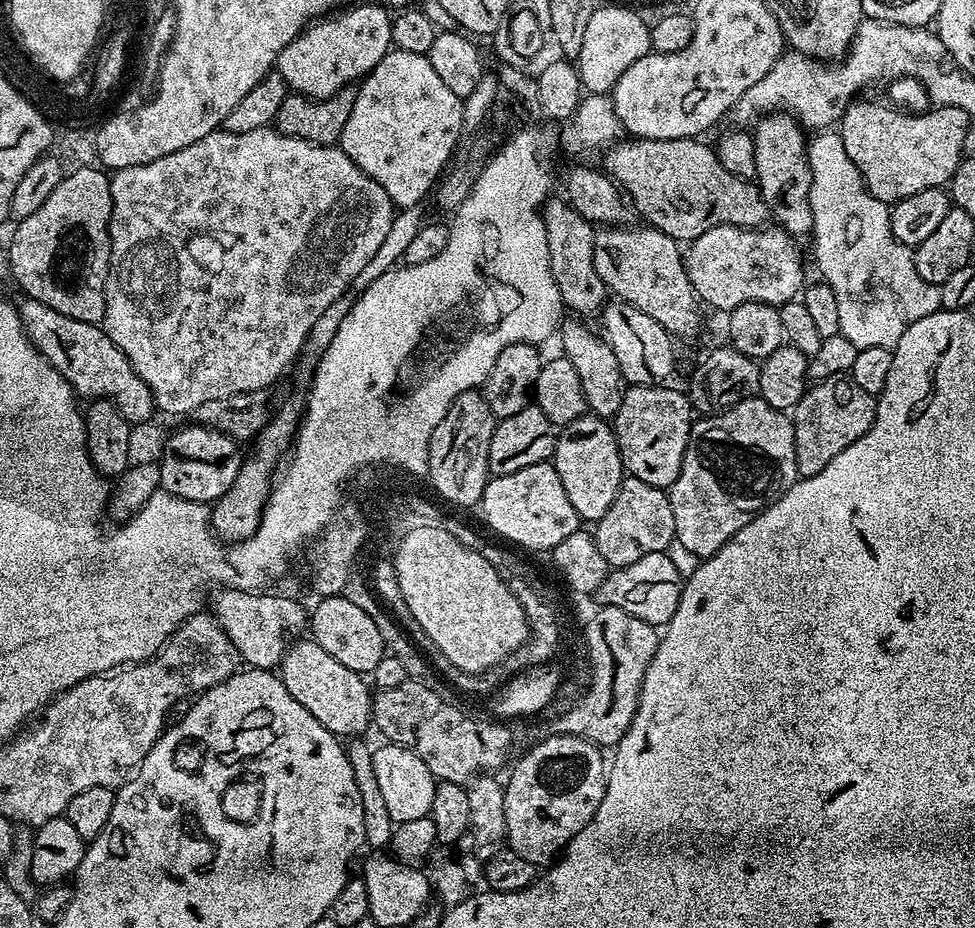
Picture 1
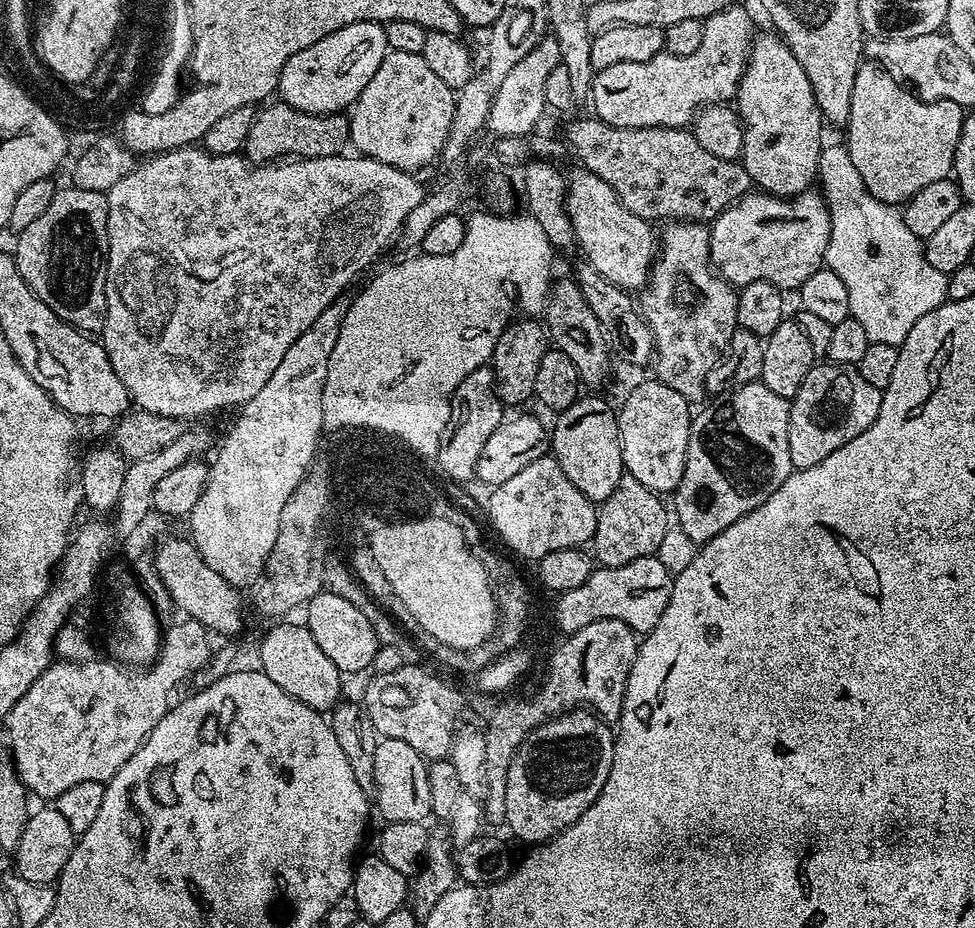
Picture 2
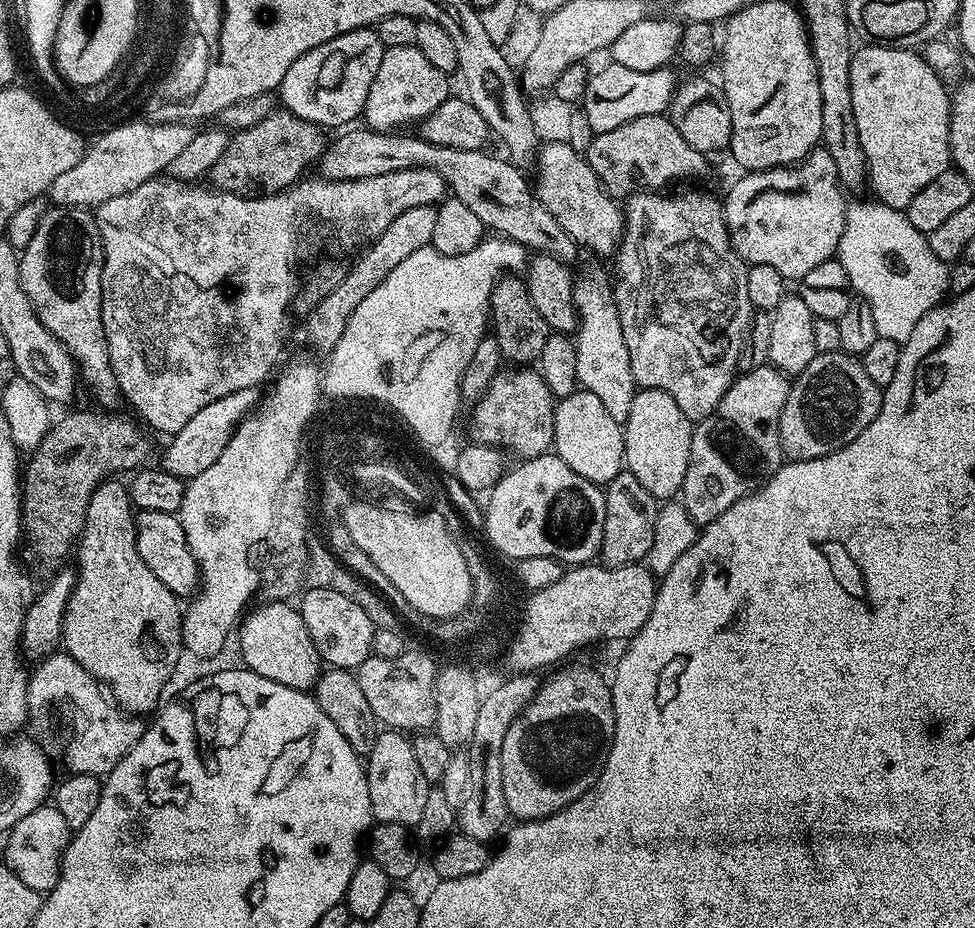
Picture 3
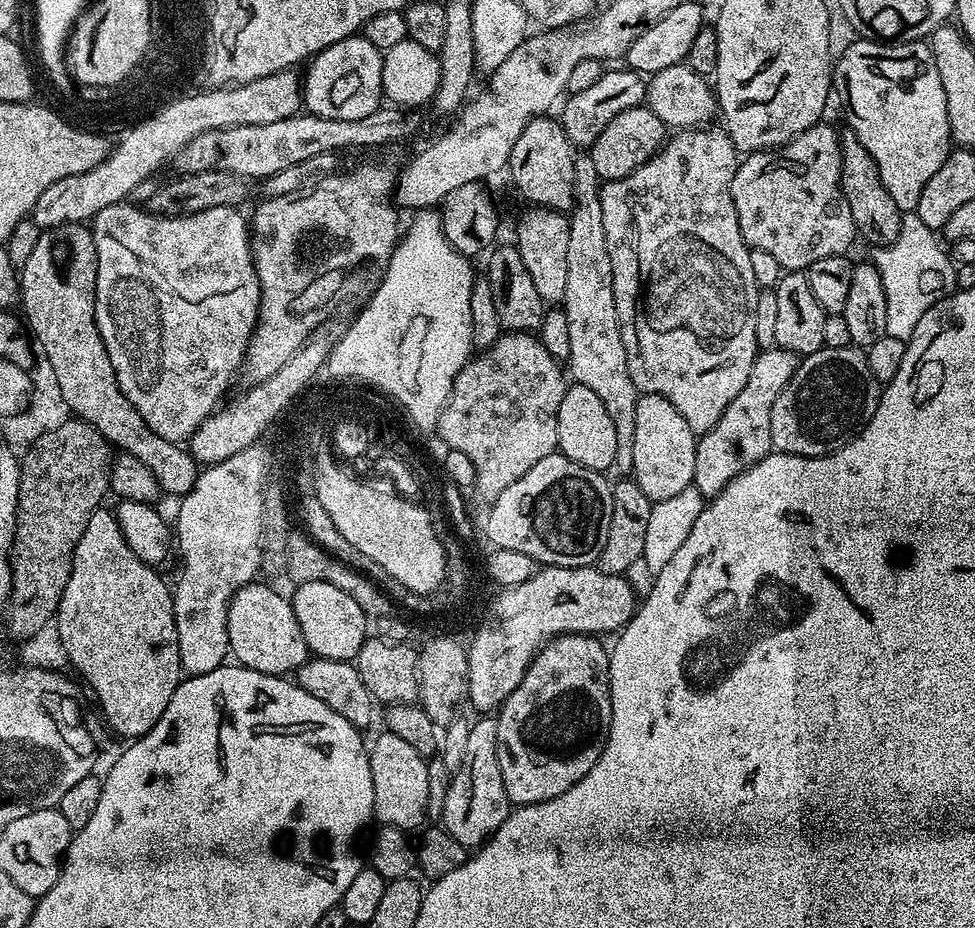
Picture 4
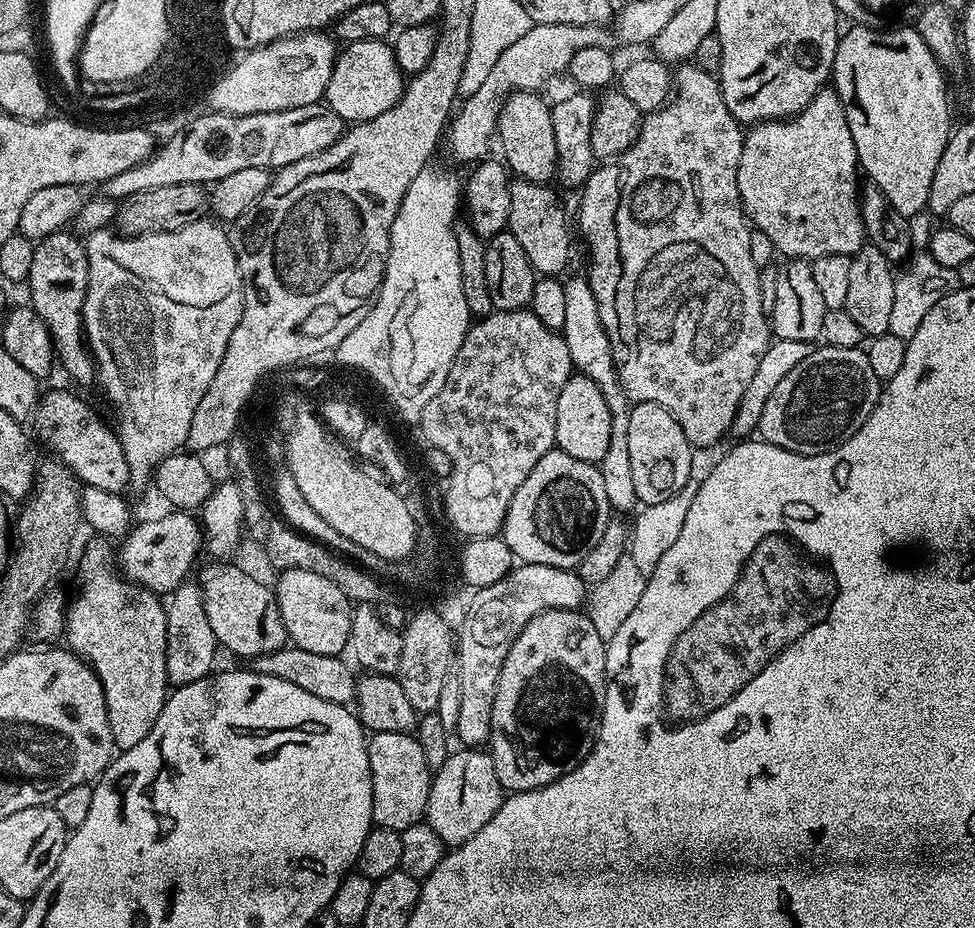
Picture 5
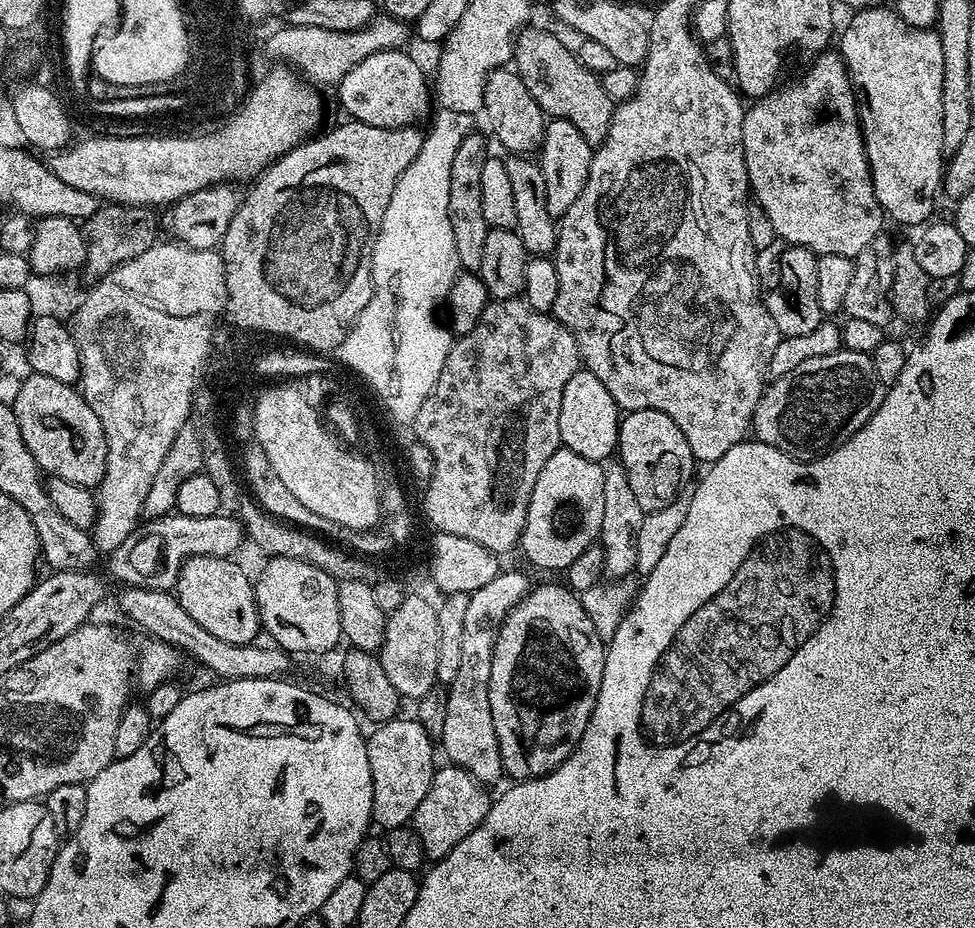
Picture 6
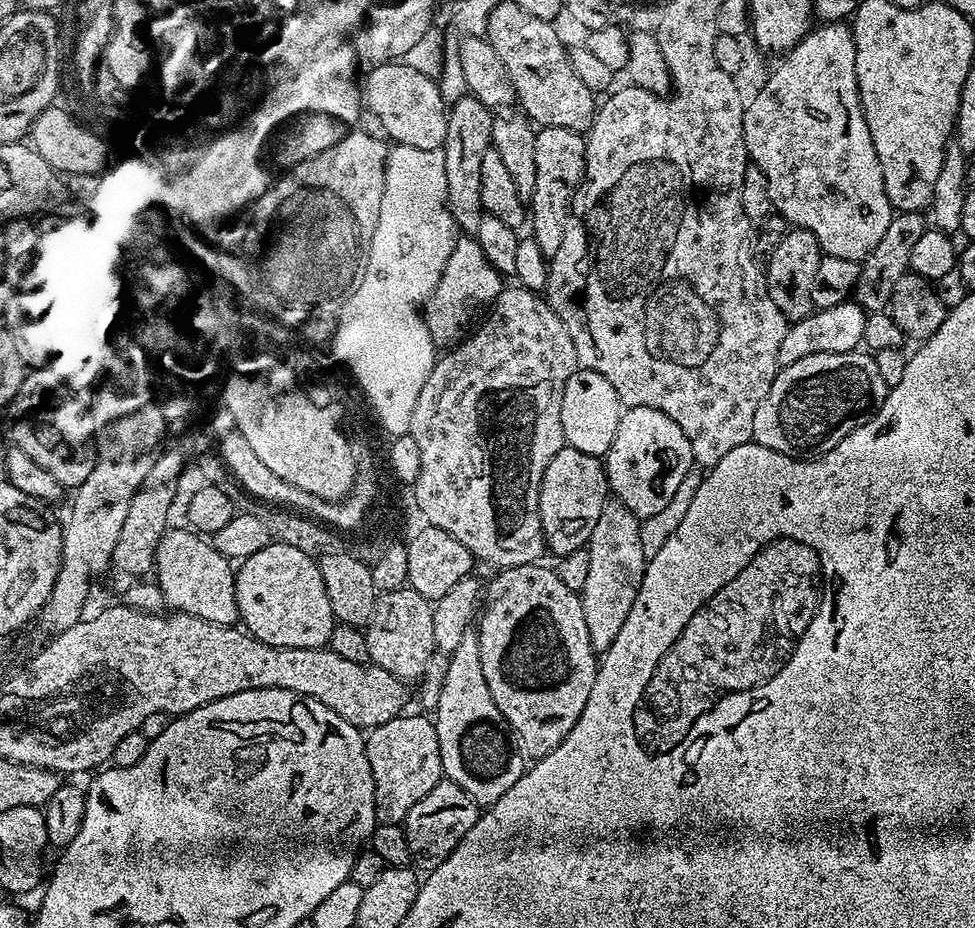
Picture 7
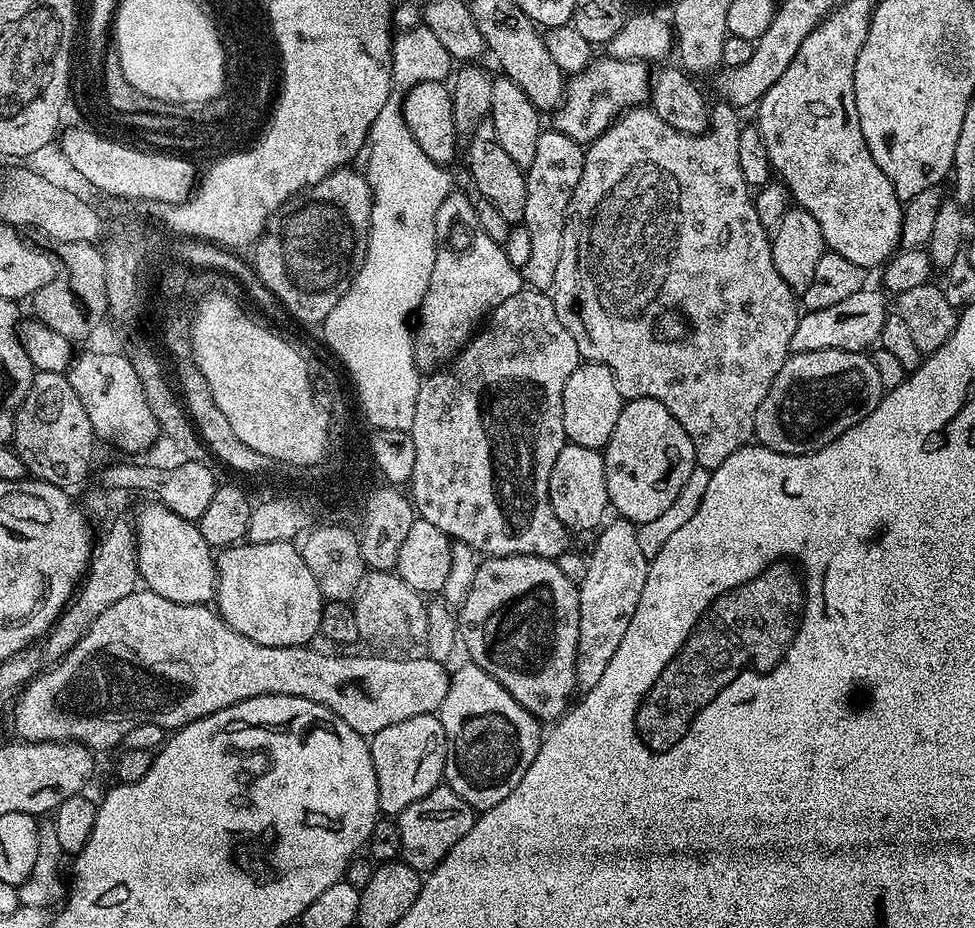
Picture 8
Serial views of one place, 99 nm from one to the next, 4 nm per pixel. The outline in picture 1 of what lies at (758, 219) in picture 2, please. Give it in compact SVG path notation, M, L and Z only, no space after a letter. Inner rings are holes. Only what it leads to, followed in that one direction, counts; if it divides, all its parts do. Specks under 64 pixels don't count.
M714 226L714 230L706 230L706 234L687 245L688 280L705 305L721 308L724 314L746 302L779 306L797 299L806 284L804 260L796 244L797 241L779 226Z

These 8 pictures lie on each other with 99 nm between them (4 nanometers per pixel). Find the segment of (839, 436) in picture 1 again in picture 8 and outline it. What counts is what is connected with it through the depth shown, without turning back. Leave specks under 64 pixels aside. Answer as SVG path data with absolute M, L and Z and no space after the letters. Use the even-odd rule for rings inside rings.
M823 348L813 352L797 352L789 355L788 360L778 370L766 398L762 398L762 406L756 411L755 439L761 445L784 456L805 456L826 447L834 438L838 438L850 426L862 422L868 412L872 412L880 404L886 389L878 379L878 370L874 370L871 355L864 352L847 352Z

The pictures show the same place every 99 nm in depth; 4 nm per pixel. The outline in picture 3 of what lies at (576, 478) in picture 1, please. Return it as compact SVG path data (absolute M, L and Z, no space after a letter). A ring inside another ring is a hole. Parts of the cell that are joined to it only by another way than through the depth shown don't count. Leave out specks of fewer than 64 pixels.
M578 390L557 403L552 442L555 455L560 456L570 470L582 474L582 478L595 484L607 486L617 474L625 471L624 429L621 424L614 422L602 398L589 392Z

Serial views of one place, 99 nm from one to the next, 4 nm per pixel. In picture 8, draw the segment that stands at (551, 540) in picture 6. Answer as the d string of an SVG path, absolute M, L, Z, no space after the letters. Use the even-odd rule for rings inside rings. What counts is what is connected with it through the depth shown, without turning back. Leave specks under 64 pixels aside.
M565 443L562 454L558 454L558 459L554 461L554 470L550 470L548 493L550 506L554 506L554 514L558 514L558 522L562 522L562 526L566 526L569 533L599 529L605 519L604 511L609 511L610 508L603 455L594 448Z

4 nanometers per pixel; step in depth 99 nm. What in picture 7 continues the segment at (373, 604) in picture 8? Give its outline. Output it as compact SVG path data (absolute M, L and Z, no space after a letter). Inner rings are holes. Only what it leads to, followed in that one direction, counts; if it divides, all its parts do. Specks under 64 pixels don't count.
M407 586L383 593L377 599L364 632L369 661L382 666L382 670L390 670L390 674L402 681L419 681L426 662L438 651L434 640L432 609L433 605L425 596Z

